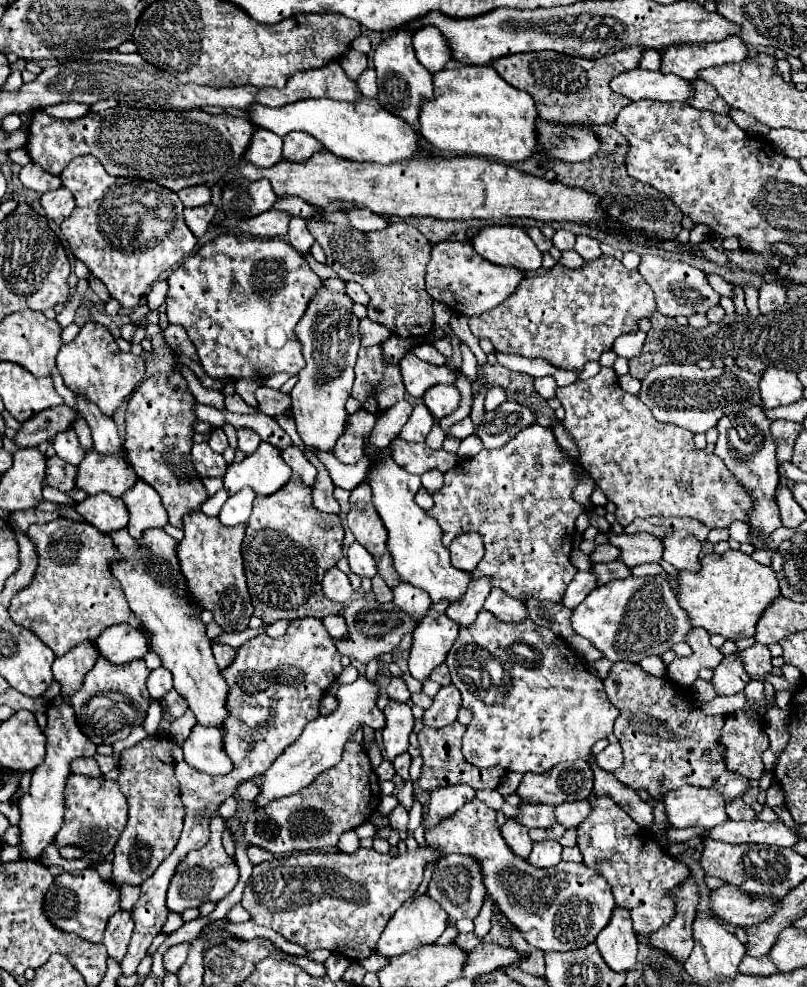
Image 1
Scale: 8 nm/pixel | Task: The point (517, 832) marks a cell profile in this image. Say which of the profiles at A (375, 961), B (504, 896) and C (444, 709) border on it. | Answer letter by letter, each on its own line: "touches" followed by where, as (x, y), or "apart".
A: apart
B: touches (510, 848)
C: apart

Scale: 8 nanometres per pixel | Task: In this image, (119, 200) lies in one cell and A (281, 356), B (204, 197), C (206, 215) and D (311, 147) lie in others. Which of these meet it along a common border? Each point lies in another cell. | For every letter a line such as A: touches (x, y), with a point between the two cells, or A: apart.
A: touches (178, 265)
B: touches (180, 200)
C: touches (188, 226)
D: apart

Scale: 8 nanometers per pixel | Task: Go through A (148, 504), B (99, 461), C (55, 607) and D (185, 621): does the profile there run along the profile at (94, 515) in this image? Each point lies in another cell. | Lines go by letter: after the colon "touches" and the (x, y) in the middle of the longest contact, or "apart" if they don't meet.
A: touches (126, 510)
B: touches (105, 492)
C: touches (94, 526)
D: touches (116, 530)

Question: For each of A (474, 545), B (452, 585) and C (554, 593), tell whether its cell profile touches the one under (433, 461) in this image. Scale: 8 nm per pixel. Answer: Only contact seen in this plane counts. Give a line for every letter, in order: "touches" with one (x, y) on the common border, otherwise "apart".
A: apart
B: touches (401, 466)
C: touches (451, 468)

